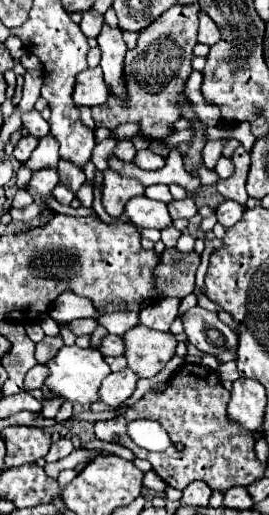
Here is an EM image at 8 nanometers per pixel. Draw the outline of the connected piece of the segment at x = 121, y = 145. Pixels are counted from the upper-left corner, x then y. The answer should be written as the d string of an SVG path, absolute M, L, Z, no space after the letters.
M123 140L118 142L114 155L123 161L131 162L136 152L137 150L131 140Z

